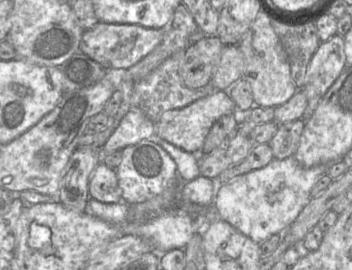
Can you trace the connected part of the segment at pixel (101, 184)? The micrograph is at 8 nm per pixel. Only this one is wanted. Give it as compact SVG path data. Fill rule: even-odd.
M99 163L92 172L88 184L89 196L102 203L122 202L122 191L118 185L116 171Z

